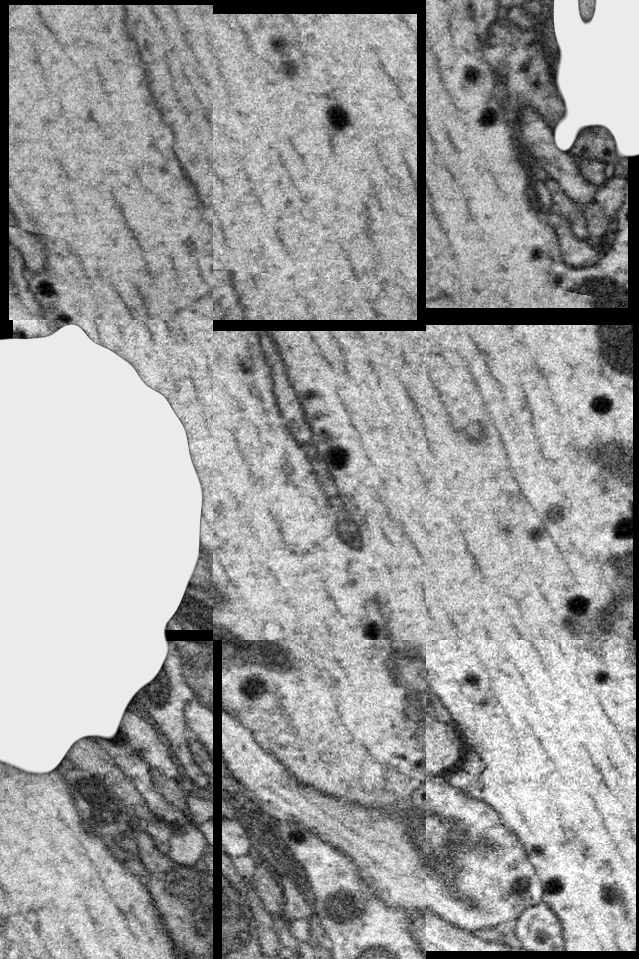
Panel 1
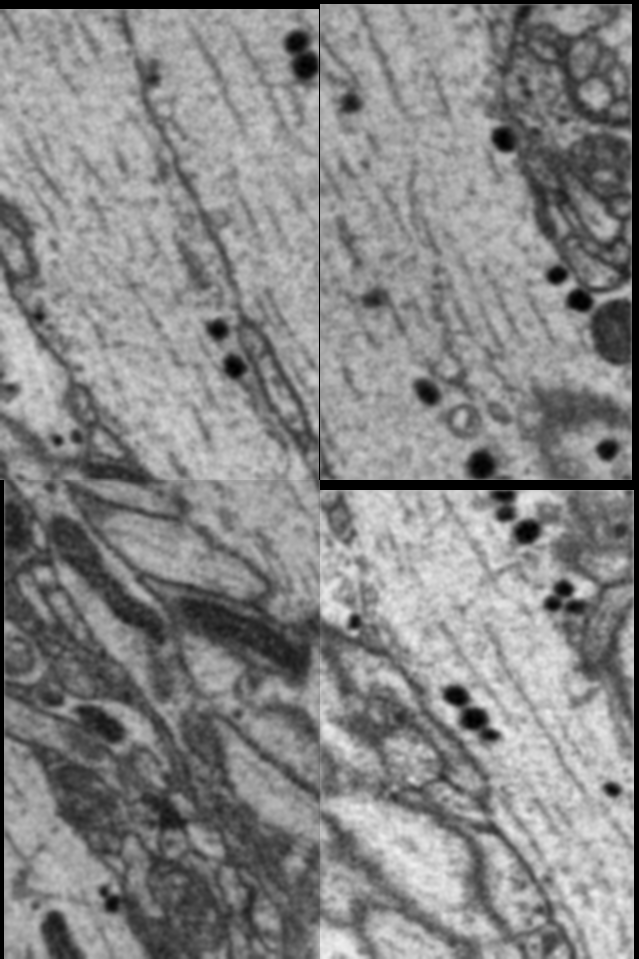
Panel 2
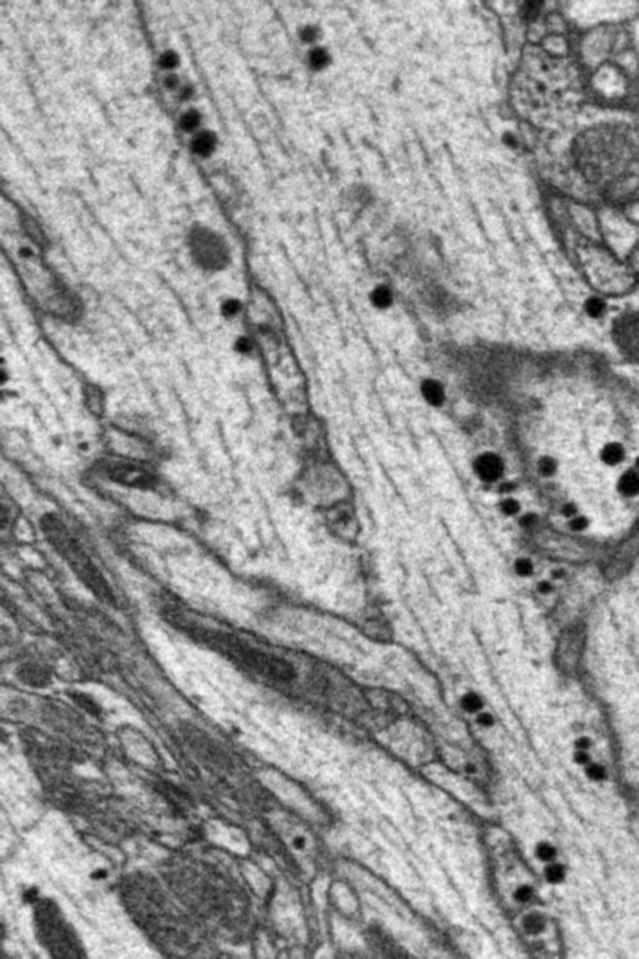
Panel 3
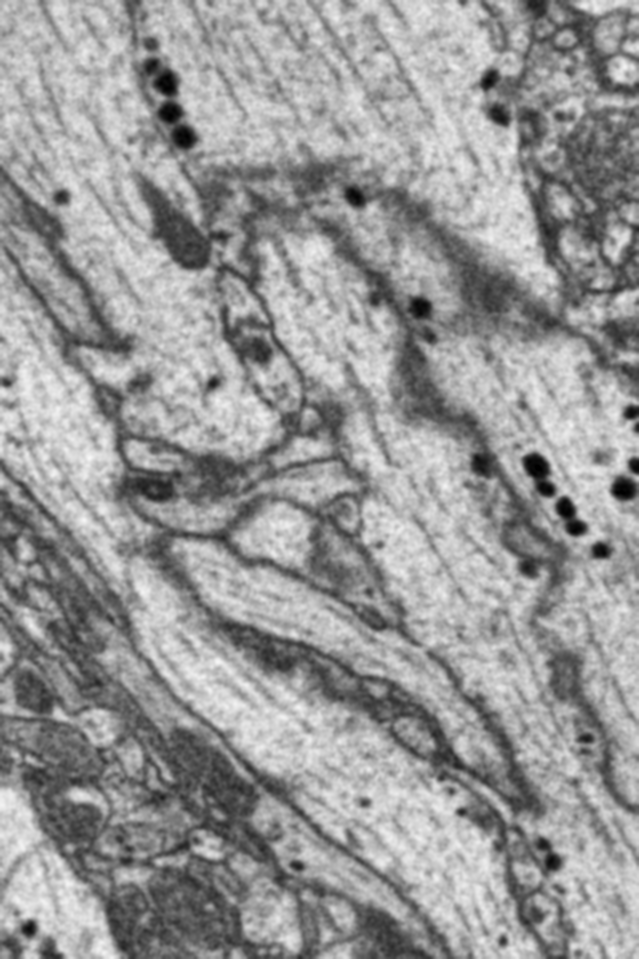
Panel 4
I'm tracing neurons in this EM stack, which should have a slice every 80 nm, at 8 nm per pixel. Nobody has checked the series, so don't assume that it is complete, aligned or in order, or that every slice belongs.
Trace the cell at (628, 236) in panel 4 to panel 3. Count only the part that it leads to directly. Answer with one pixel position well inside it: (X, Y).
(620, 235)

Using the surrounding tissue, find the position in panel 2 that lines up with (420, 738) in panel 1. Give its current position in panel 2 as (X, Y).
(390, 744)

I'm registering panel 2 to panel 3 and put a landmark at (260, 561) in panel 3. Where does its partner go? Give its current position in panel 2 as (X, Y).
(281, 549)

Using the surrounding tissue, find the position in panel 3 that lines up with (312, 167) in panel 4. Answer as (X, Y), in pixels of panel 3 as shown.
(326, 162)

